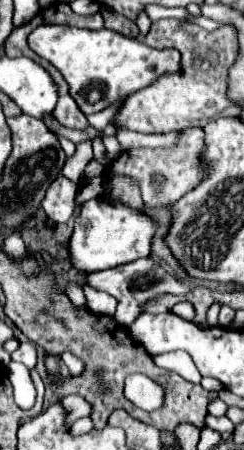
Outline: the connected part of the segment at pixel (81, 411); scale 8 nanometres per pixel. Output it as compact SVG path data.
M65 396L61 400L61 406L65 408L65 424L71 426L75 420L79 420L81 416L89 416L91 414L91 406L85 398L81 396Z

